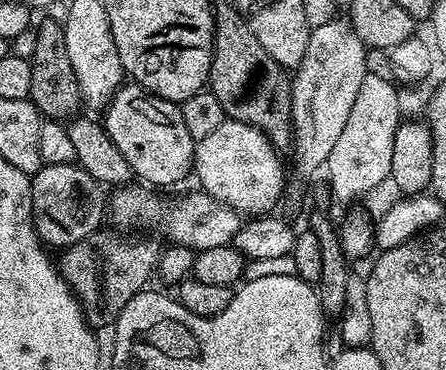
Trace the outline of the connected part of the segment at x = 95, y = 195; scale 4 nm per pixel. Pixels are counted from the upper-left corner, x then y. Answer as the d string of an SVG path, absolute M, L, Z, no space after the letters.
M77 162L68 165L44 165L31 178L30 188L34 210L33 224L43 244L65 249L94 234L103 226L102 215L104 219L108 211L107 192L103 184L97 183Z

